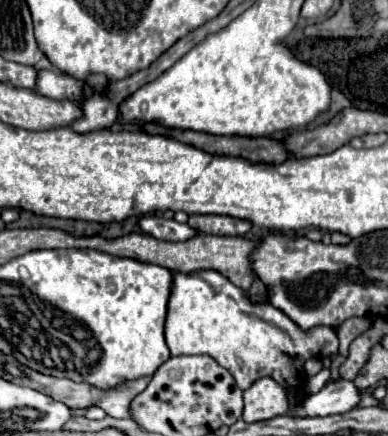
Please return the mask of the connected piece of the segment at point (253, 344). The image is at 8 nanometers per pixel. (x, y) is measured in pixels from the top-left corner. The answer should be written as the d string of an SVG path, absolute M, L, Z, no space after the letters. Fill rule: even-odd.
M200 269L196 273L172 273L172 291L168 299L168 313L166 313L166 345L172 355L210 355L214 357L230 375L234 377L236 385L244 391L260 377L272 377L286 389L294 389L304 383L304 361L310 357L324 357L338 353L338 337L332 327L320 325L308 331L300 329L286 313L272 307L270 303L252 303L248 301L246 293L232 285L222 273L212 269Z

